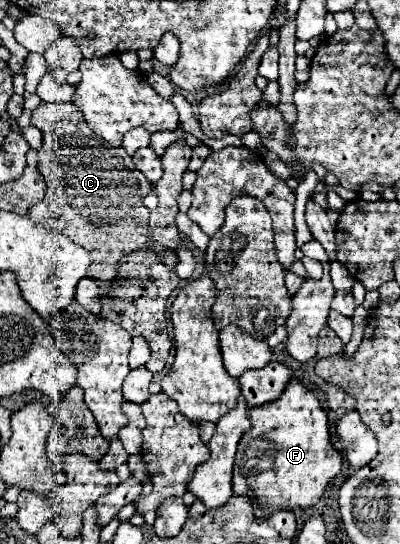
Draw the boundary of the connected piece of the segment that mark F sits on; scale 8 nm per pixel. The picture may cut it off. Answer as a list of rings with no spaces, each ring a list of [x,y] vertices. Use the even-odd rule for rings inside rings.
[[[292,379],[278,401],[250,409],[250,417],[252,417],[252,429],[242,435],[236,451],[234,477],[232,477],[234,495],[236,497],[246,495],[254,499],[254,503],[260,509],[254,511],[254,517],[258,519],[266,519],[280,509],[294,511],[294,509],[310,509],[312,505],[316,505],[324,495],[326,485],[338,475],[342,467],[342,455],[332,447],[328,417],[326,411],[320,407],[316,395],[310,393],[302,383]]]

